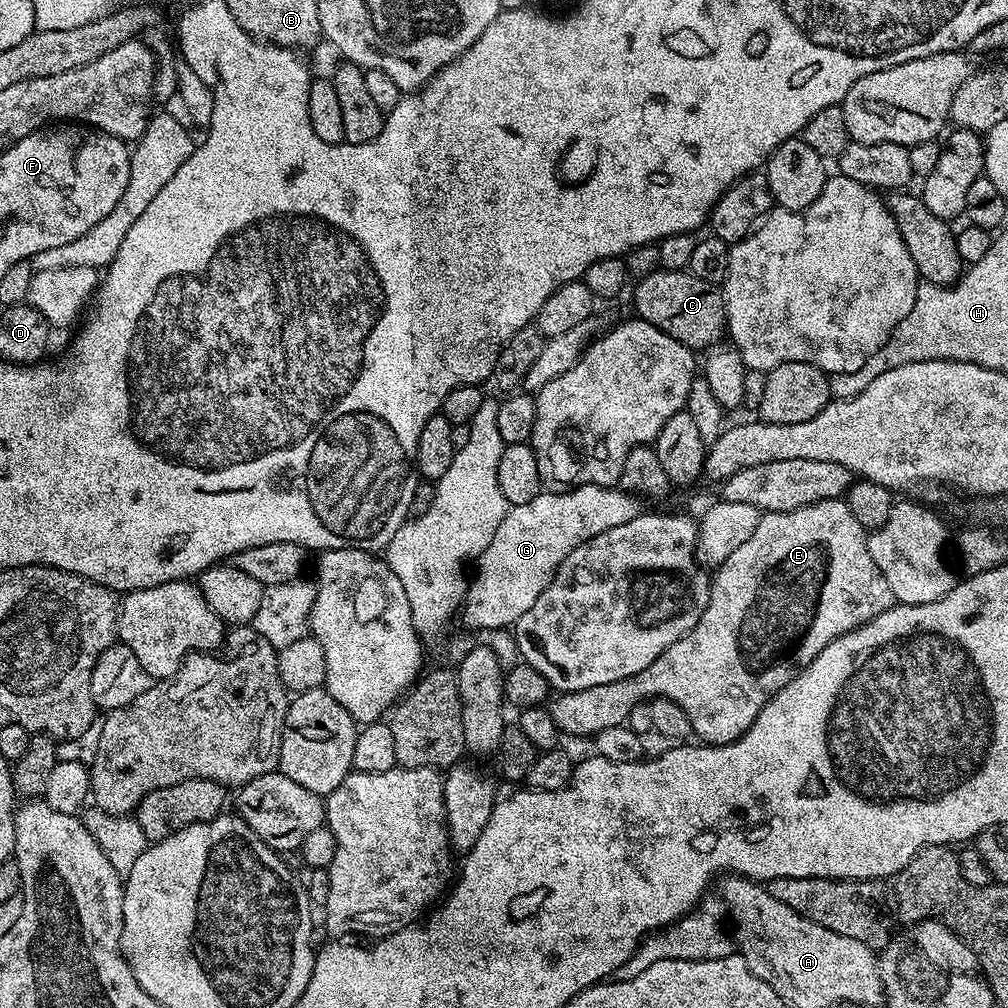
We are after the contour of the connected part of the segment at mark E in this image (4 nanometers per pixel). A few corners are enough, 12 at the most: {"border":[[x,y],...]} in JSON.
{"border":[[848,503],[763,513],[646,670],[561,692],[565,737],[657,696],[729,744],[894,603]]}

